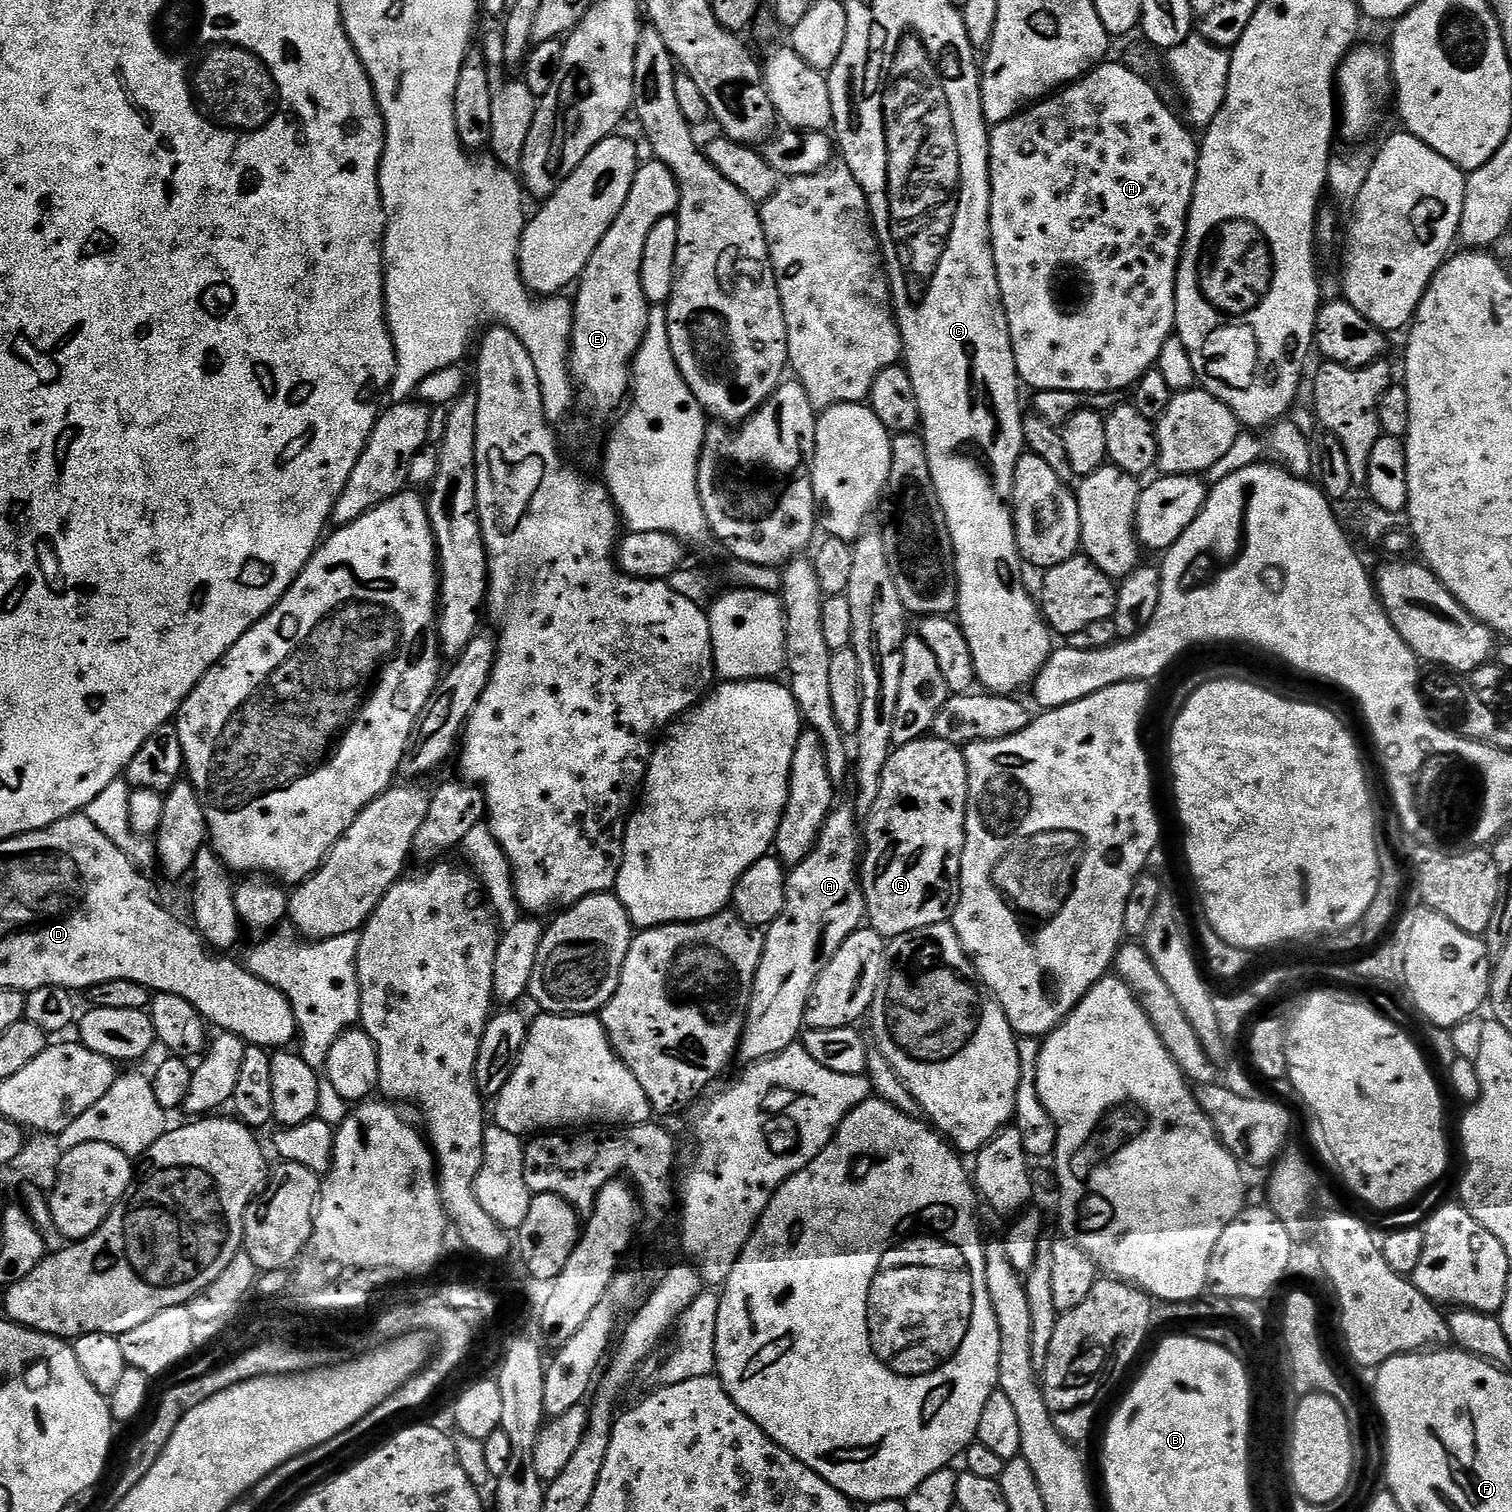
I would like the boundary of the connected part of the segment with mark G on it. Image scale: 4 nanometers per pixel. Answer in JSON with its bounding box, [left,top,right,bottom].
[862,735,968,938]

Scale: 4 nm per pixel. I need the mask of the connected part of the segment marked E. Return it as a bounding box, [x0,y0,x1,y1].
[562,160,680,470]

